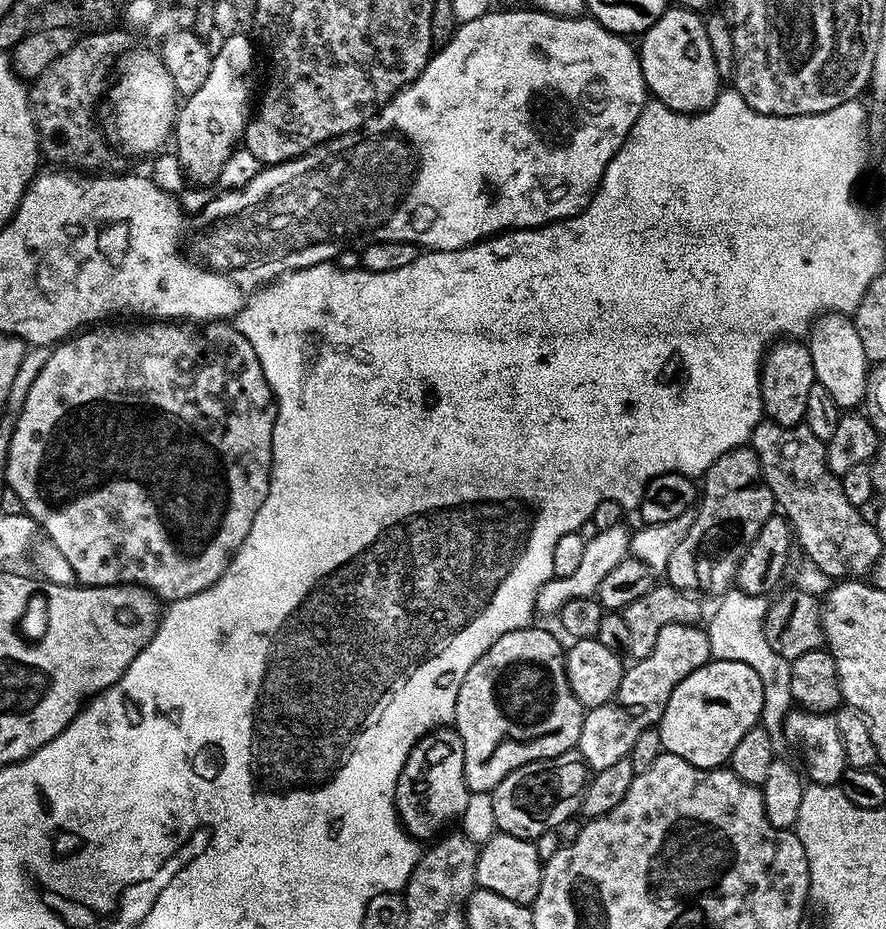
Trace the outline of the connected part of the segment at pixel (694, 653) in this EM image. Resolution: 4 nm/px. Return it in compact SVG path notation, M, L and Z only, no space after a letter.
M675 624L662 629L654 641L654 650L625 671L614 698L602 706L585 711L578 745L581 760L592 772L606 770L606 766L614 762L627 760L638 734L659 725L666 702L670 702L670 694L674 694L674 686L678 686L686 674L694 674L694 670L707 664L711 655L708 634L703 627Z

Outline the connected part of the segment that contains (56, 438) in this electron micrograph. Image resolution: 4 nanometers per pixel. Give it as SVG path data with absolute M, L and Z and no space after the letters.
M112 322L107 326L92 326L63 342L57 343L48 353L46 366L34 378L30 390L24 399L24 405L15 413L16 424L11 425L12 437L8 447L8 461L3 479L8 479L12 492L24 503L23 511L32 516L34 522L42 530L47 539L52 540L54 546L58 546L62 557L66 558L74 568L74 574L81 585L89 588L98 586L110 586L111 584L137 584L140 588L152 593L153 596L164 602L190 598L190 594L198 594L206 590L225 570L232 560L232 555L240 549L246 534L250 534L250 526L254 522L254 514L266 502L266 494L270 490L270 478L272 477L272 435L274 434L274 422L276 421L276 395L272 393L270 382L266 382L266 374L262 374L262 366L258 362L258 354L254 354L254 346L240 333L240 329L228 322Z

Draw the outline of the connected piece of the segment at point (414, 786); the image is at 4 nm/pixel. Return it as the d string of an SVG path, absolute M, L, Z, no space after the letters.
M441 726L427 732L410 750L396 783L396 814L404 831L417 842L439 837L447 824L463 817L469 795L464 781L462 738L455 727Z

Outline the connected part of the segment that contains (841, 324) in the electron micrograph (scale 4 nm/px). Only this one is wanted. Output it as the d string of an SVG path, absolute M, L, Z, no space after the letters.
M843 313L825 314L813 324L807 339L817 383L826 387L842 410L859 407L865 396L869 362L855 323Z

